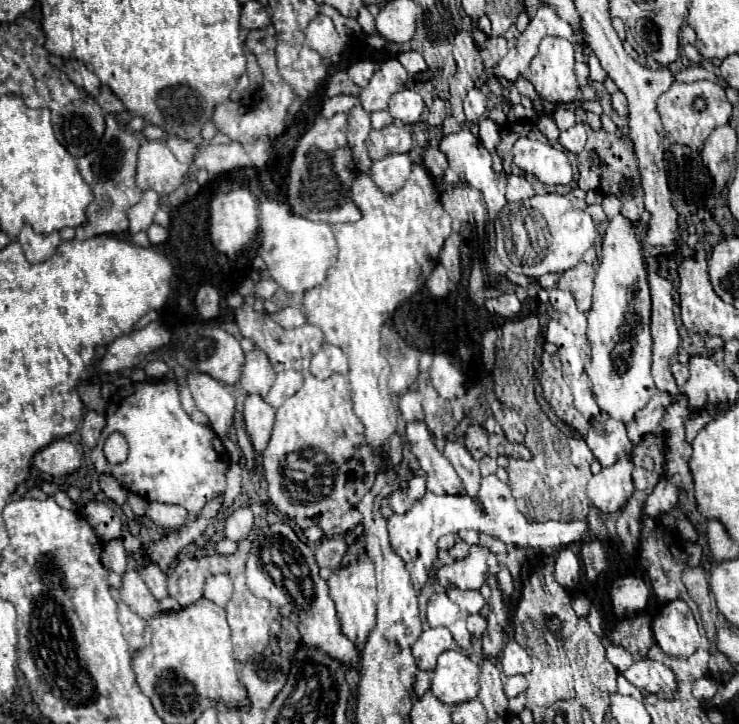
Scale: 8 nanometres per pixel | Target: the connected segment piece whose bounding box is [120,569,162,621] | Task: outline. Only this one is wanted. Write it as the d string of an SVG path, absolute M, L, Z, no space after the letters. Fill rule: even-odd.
M128 569L124 573L120 595L122 595L122 601L146 621L154 619L162 613L160 603L156 599L152 599L152 593L148 591L146 583L142 581L142 577L136 569Z

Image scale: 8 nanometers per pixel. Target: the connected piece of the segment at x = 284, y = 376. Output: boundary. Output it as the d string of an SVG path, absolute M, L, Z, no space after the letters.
M282 371L276 377L276 383L272 385L270 393L266 395L268 403L272 403L272 407L280 407L280 403L284 403L284 399L288 399L290 395L294 395L302 385L304 385L304 373L302 371Z

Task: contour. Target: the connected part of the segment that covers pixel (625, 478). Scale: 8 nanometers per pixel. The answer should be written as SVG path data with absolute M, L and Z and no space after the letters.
M622 457L612 467L604 467L600 473L592 475L588 483L588 497L592 505L604 513L612 513L624 507L626 499L634 491L632 471L632 457Z

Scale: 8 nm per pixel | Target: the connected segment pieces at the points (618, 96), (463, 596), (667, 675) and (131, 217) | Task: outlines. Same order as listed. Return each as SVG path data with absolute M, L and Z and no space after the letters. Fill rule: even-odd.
M614 93L612 95L612 107L614 107L614 111L618 113L618 115L622 115L622 117L626 117L628 115L628 103L626 103L626 97L624 97L624 93Z
M448 587L446 589L446 595L458 603L458 607L464 611L464 613L478 613L486 601L482 599L482 595L478 591L460 591L458 587Z
M642 659L642 661L636 661L632 667L628 667L622 675L640 691L648 691L664 699L672 699L676 693L674 673L662 663Z
M152 189L144 191L142 199L128 209L128 221L130 221L128 231L132 235L138 231L146 231L152 225L152 219L154 219L154 213L158 211L158 207L160 207L160 195Z

